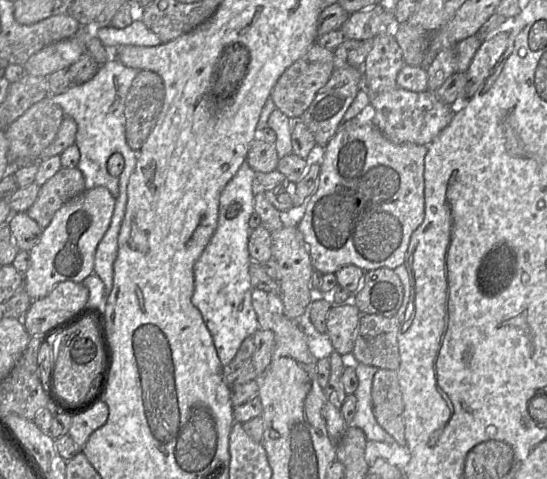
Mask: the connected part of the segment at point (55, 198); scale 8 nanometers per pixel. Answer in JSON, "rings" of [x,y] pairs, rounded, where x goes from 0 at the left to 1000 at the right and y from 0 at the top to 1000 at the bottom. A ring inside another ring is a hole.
{"rings":[[[141,349],[112,351],[93,374],[73,388],[69,411],[48,447],[79,480],[121,422],[155,397],[154,367]]]}

